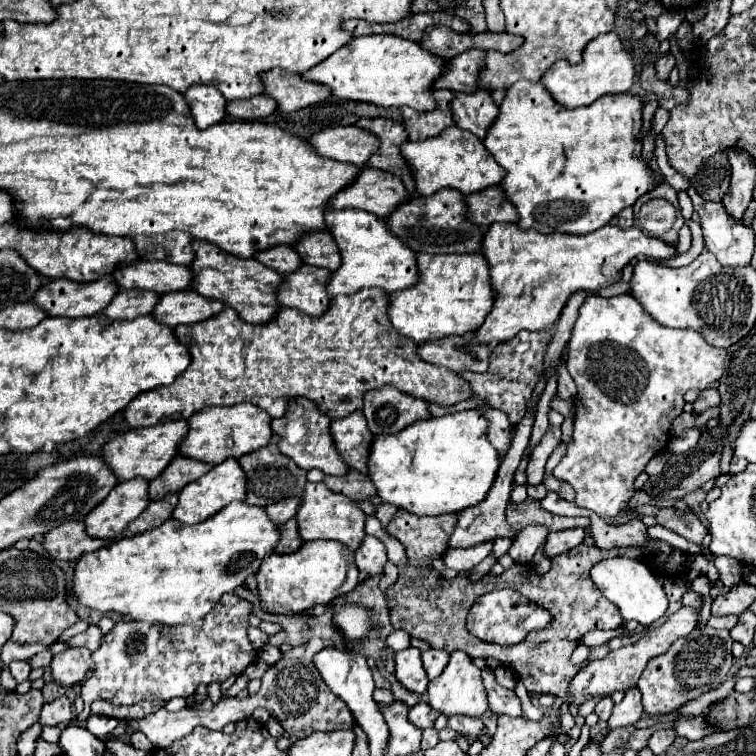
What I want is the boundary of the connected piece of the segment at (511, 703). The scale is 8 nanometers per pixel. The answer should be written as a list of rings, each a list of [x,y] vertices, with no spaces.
[[[482,669],[482,679],[484,679],[484,687],[488,689],[488,701],[490,701],[490,709],[494,709],[498,715],[522,715],[522,707],[520,707],[520,699],[516,697],[514,691],[504,689],[498,685],[494,671]]]

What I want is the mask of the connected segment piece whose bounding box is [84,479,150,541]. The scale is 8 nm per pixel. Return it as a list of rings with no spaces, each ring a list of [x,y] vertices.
[[[146,479],[118,483],[108,497],[86,515],[86,533],[102,541],[116,539],[124,533],[128,523],[148,507],[148,503]]]

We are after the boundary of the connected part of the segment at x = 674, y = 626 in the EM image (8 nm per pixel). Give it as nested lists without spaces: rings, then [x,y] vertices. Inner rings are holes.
[[[682,607],[678,609],[664,625],[652,629],[646,637],[638,639],[636,643],[632,645],[626,645],[626,647],[620,647],[616,651],[610,651],[604,659],[598,659],[598,661],[590,661],[586,667],[582,667],[578,671],[578,675],[574,677],[574,681],[570,681],[570,701],[566,703],[568,709],[572,705],[584,705],[586,701],[590,699],[596,699],[596,697],[610,697],[614,691],[628,691],[632,687],[636,687],[642,671],[646,669],[648,661],[652,657],[658,657],[662,653],[668,651],[668,647],[680,639],[680,637],[686,637],[694,627],[696,627],[696,619],[698,615],[694,613],[694,609],[690,607]]]

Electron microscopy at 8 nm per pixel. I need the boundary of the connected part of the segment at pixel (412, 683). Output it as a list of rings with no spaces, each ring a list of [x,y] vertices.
[[[408,647],[408,649],[402,649],[396,653],[396,677],[398,681],[414,691],[414,693],[424,693],[426,687],[428,687],[428,677],[426,677],[426,671],[422,667],[422,659],[420,659],[420,649],[416,647]]]

